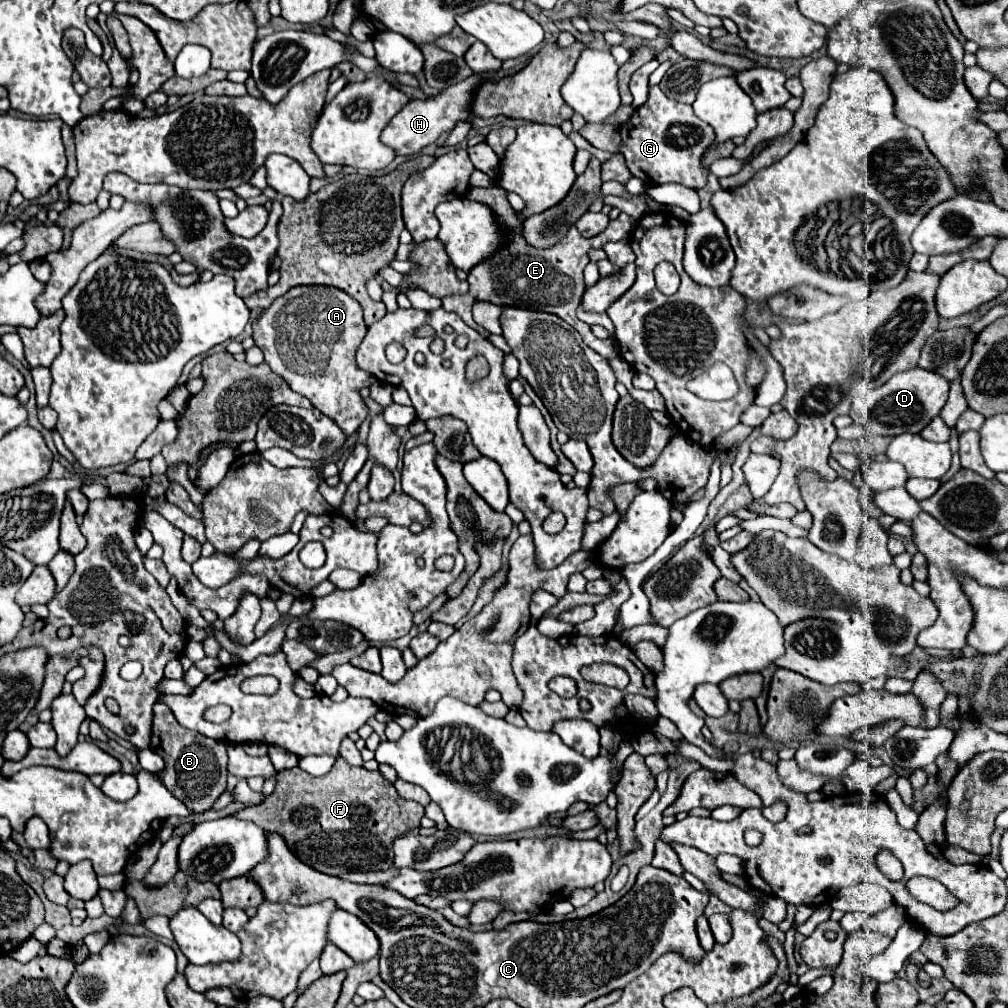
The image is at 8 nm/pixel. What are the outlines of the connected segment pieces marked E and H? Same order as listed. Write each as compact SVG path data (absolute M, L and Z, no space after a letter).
M471 187L467 191L467 197L473 199L473 201L479 201L479 203L485 203L489 205L497 215L499 215L499 221L511 229L511 239L507 243L507 247L503 247L497 255L489 257L487 261L475 265L471 271L469 271L469 293L467 295L449 295L443 299L443 309L445 311L453 311L457 313L469 327L475 329L479 335L483 337L489 337L489 331L485 329L471 317L471 307L473 307L473 301L475 299L483 299L483 301L489 301L489 303L495 303L495 305L515 305L515 307L525 307L525 309L533 309L533 311L545 311L545 313L553 313L553 315L559 315L563 321L567 321L571 327L575 327L579 331L579 335L583 337L583 341L595 349L599 355L603 355L605 359L611 359L611 357L617 357L619 351L615 347L615 341L613 339L597 339L589 325L579 321L575 311L581 303L581 297L585 293L585 283L583 283L583 269L587 267L589 263L589 249L591 247L603 247L607 241L621 241L621 239L629 239L631 231L633 231L633 225L635 225L635 219L631 219L629 215L621 213L617 219L613 219L609 223L609 227L595 235L595 237L581 237L579 231L573 227L569 231L569 235L557 243L555 247L551 249L535 249L531 245L525 243L523 235L521 235L521 221L515 219L515 211L513 207L509 205L507 201L507 195L505 195L505 189L501 187L489 187L489 189L483 189L483 187Z
M471 75L465 81L449 87L447 91L443 91L443 93L435 95L435 97L429 97L429 99L423 99L423 101L409 101L389 121L389 125L383 129L381 143L385 143L387 147L391 147L397 155L415 155L423 147L435 143L443 131L451 131L457 121L471 117L471 113L469 113L469 101L473 97L473 87L477 87L477 83L481 85L485 77L487 75Z

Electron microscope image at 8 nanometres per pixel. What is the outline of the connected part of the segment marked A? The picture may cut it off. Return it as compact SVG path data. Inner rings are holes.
M325 285L293 287L293 291L281 295L269 309L265 309L257 317L257 321L253 321L253 339L255 345L265 353L265 363L279 377L283 377L295 393L305 395L315 409L337 421L337 425L343 429L345 435L353 435L369 415L369 409L359 391L375 383L375 377L369 375L367 371L357 369L355 365L355 351L363 341L365 331L367 327L363 321L361 305L351 295L345 295L345 291Z

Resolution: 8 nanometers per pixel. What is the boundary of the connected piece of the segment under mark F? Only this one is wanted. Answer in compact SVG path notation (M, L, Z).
M337 757L331 771L323 777L313 777L299 767L279 771L275 791L261 805L245 807L231 815L245 821L253 821L265 831L279 833L287 841L289 849L303 863L321 873L341 877L351 871L387 871L393 865L391 841L419 827L419 821L425 815L425 807L415 801L399 797L395 787L379 771L369 771L365 767L351 767L343 757Z

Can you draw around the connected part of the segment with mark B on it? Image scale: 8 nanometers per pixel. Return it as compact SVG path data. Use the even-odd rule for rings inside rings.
M157 703L153 707L153 735L151 735L151 749L161 755L165 759L165 769L163 773L163 783L167 785L167 789L179 797L187 807L191 807L191 811L195 813L203 813L207 811L215 799L225 791L225 783L227 783L227 743L225 741L217 741L217 739L209 739L205 735L199 735L191 729L185 729L177 723L177 719L173 717L171 709L165 707L163 703Z

